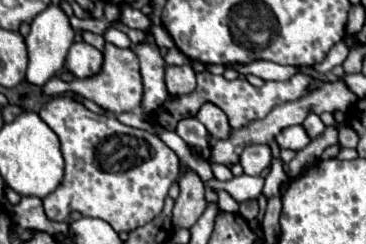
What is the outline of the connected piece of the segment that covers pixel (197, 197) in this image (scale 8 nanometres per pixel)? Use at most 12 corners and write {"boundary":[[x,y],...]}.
{"boundary":[[195,172],[183,174],[175,228],[191,228],[209,206]]}

